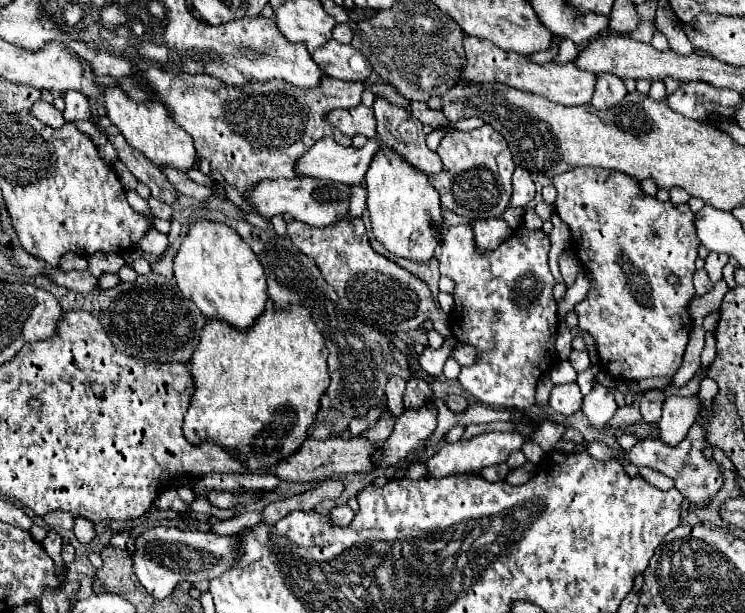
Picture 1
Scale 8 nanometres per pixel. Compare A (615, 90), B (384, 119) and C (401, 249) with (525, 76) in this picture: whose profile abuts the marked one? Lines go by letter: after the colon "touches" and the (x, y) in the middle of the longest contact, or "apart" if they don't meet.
A: touches (593, 88)
B: apart
C: apart

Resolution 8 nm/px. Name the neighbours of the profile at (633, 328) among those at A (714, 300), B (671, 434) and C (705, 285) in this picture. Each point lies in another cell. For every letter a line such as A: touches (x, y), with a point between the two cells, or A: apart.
A: touches (689, 313)
B: apart
C: touches (692, 282)

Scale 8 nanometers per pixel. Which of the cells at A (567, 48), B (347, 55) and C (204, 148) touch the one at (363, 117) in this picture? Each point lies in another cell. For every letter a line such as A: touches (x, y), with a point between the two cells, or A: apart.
A: apart
B: apart
C: touches (334, 125)

